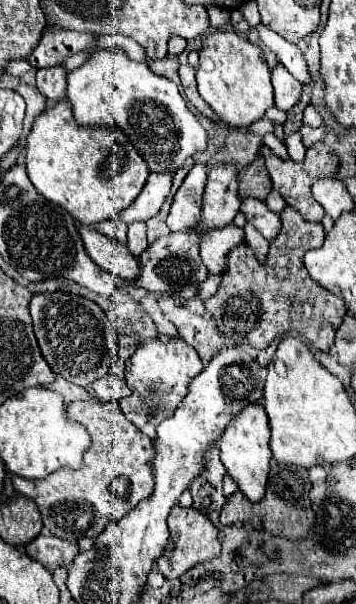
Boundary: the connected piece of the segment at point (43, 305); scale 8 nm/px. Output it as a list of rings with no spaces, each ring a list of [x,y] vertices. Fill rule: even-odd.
[[[69,292],[33,294],[29,302],[33,330],[43,352],[43,358],[55,372],[77,386],[91,386],[91,380],[107,374],[117,356],[117,332],[109,316],[91,300]]]

